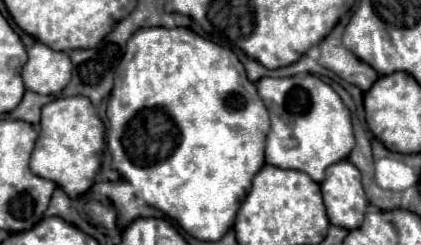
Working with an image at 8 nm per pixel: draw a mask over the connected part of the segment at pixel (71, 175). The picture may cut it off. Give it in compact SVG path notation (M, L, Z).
M85 96L57 98L41 110L41 132L31 154L31 172L61 186L69 198L85 194L99 172L105 146L105 126Z

